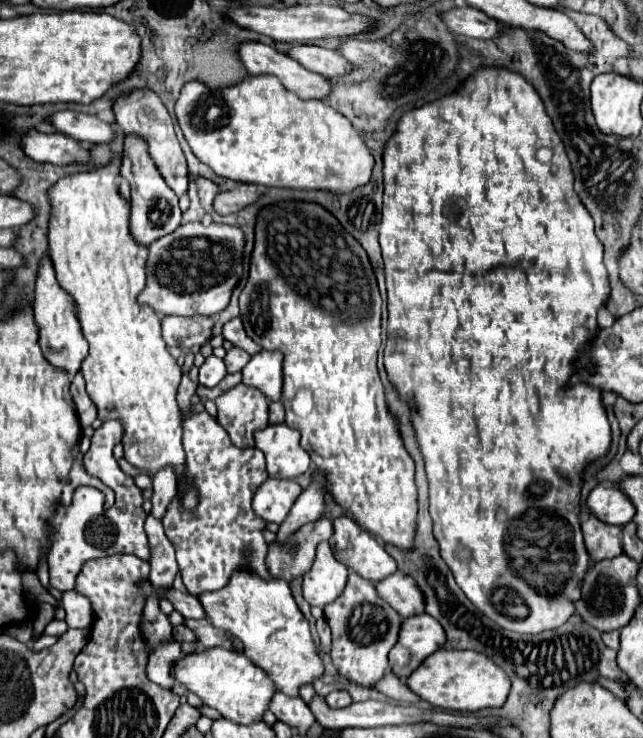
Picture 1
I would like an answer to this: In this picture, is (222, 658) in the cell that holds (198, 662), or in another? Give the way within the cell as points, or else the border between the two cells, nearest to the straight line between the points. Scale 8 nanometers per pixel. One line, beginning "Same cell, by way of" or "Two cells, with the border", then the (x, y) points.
Same cell, by way of (212, 673)

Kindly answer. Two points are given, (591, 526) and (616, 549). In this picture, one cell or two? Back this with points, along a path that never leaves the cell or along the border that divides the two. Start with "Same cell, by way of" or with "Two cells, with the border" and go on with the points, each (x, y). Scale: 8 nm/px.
Same cell, by way of (601, 526), (615, 549)

